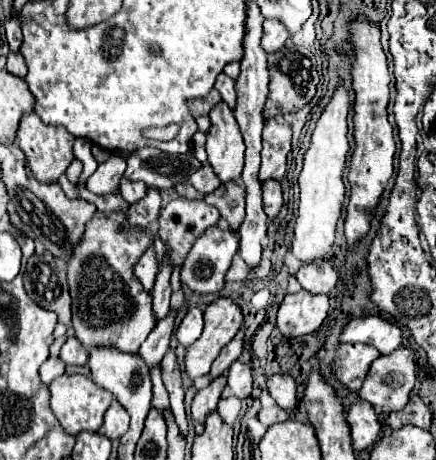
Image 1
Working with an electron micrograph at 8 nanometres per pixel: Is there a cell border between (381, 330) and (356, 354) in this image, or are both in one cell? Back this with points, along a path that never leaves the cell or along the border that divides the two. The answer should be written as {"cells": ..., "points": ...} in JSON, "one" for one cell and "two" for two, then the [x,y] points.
{"cells":"two","points":[[341,344],[355,345],[356,343],[364,343],[365,345],[373,345],[374,347],[376,347],[378,351],[380,351],[381,355]]}

